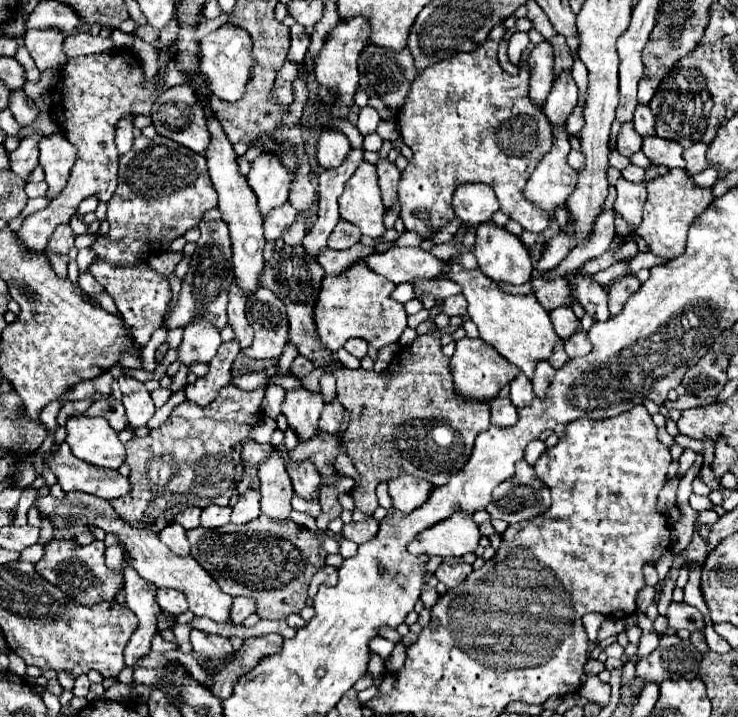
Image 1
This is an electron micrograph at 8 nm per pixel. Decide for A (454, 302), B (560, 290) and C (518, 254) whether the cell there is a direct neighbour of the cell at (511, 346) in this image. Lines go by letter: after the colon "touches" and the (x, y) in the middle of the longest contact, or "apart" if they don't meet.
A: touches (466, 302)
B: touches (539, 302)
C: touches (486, 275)

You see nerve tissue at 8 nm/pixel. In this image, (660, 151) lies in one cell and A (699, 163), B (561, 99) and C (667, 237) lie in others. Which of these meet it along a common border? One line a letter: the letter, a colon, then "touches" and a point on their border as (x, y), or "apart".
A: touches (684, 159)
B: apart
C: touches (677, 167)

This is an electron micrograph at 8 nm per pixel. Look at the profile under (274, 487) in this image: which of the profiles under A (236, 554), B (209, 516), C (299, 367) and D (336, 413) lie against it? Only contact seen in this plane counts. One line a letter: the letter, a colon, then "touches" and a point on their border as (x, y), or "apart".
A: touches (274, 518)
B: apart
C: apart
D: apart

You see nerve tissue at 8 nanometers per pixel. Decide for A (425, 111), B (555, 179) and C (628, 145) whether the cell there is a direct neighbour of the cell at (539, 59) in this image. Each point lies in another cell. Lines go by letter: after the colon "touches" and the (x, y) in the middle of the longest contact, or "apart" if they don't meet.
A: touches (528, 85)
B: apart
C: apart

